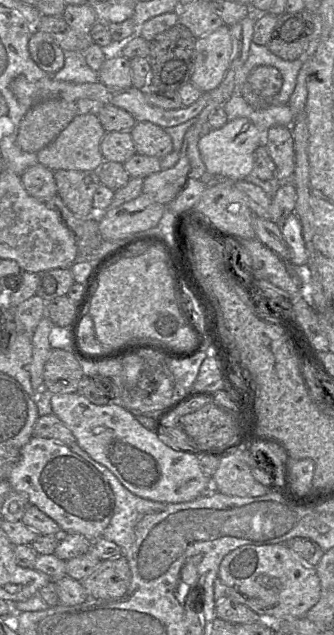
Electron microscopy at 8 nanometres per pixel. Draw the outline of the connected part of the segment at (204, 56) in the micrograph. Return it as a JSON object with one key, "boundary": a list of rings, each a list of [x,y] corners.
{"boundary":[[[222,25],[197,38],[196,58],[190,83],[202,93],[209,93],[222,82],[233,54],[230,27]]]}

